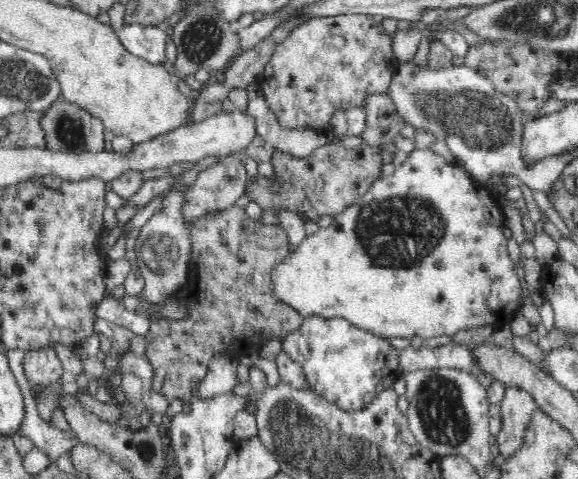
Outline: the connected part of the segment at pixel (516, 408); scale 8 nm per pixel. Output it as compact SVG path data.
M517 386L506 388L500 410L501 430L497 434L499 453L503 457L521 448L527 423L538 408L530 393Z

